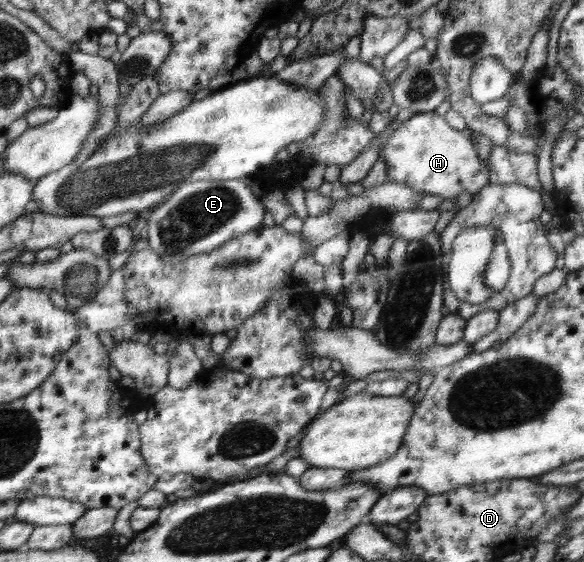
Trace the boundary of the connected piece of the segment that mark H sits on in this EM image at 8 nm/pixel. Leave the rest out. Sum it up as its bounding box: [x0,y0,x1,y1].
[379,111,490,201]

